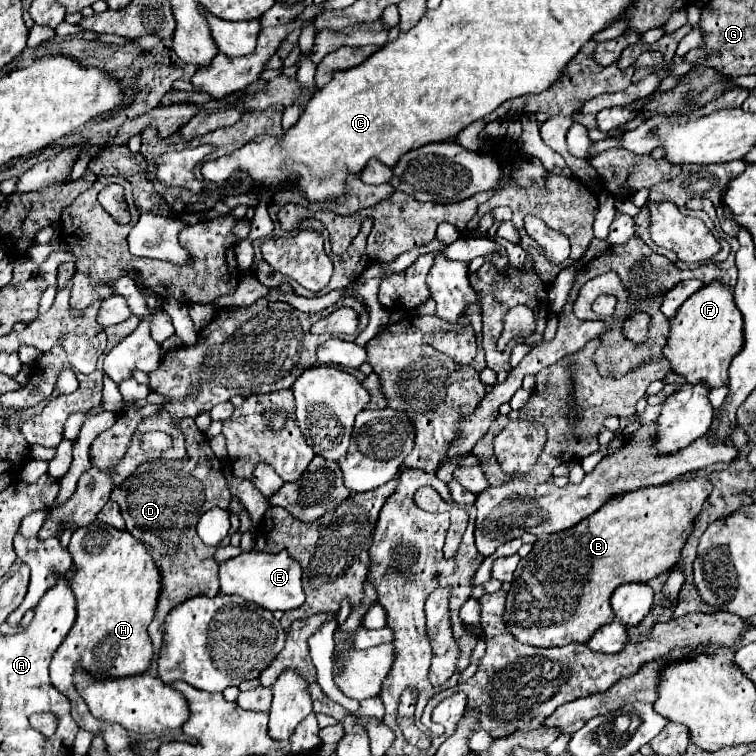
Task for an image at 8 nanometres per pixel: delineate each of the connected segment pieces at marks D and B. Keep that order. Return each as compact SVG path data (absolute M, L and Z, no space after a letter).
M192 418L182 420L182 432L186 438L187 456L178 462L178 467L172 467L172 462L164 459L144 462L132 476L126 478L120 488L112 492L112 500L120 506L122 518L126 522L126 532L144 542L160 570L162 590L158 596L154 620L148 626L156 654L162 646L160 624L174 606L192 596L216 596L220 592L218 562L214 560L216 546L206 546L200 540L196 534L196 524L208 508L220 506L222 510L230 512L232 500L222 470L212 467L221 466L221 461L213 454L204 434L198 432Z
M698 476L692 480L678 478L670 484L626 492L608 500L598 512L582 520L578 526L558 534L548 534L546 538L538 538L530 554L520 558L514 570L512 588L508 590L504 608L506 630L510 630L518 642L540 648L566 646L570 642L586 644L598 628L614 620L614 612L608 600L618 584L648 582L654 576L668 572L678 562L686 536L692 532L692 522L712 488L714 486L708 478Z

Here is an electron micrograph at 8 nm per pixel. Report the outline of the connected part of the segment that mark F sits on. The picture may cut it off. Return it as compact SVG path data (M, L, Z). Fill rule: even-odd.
M712 282L692 294L672 318L670 336L662 354L670 360L672 372L684 376L688 384L706 382L710 388L724 386L728 382L728 366L738 350L742 350L742 324L744 320L732 300L732 292L722 282Z

